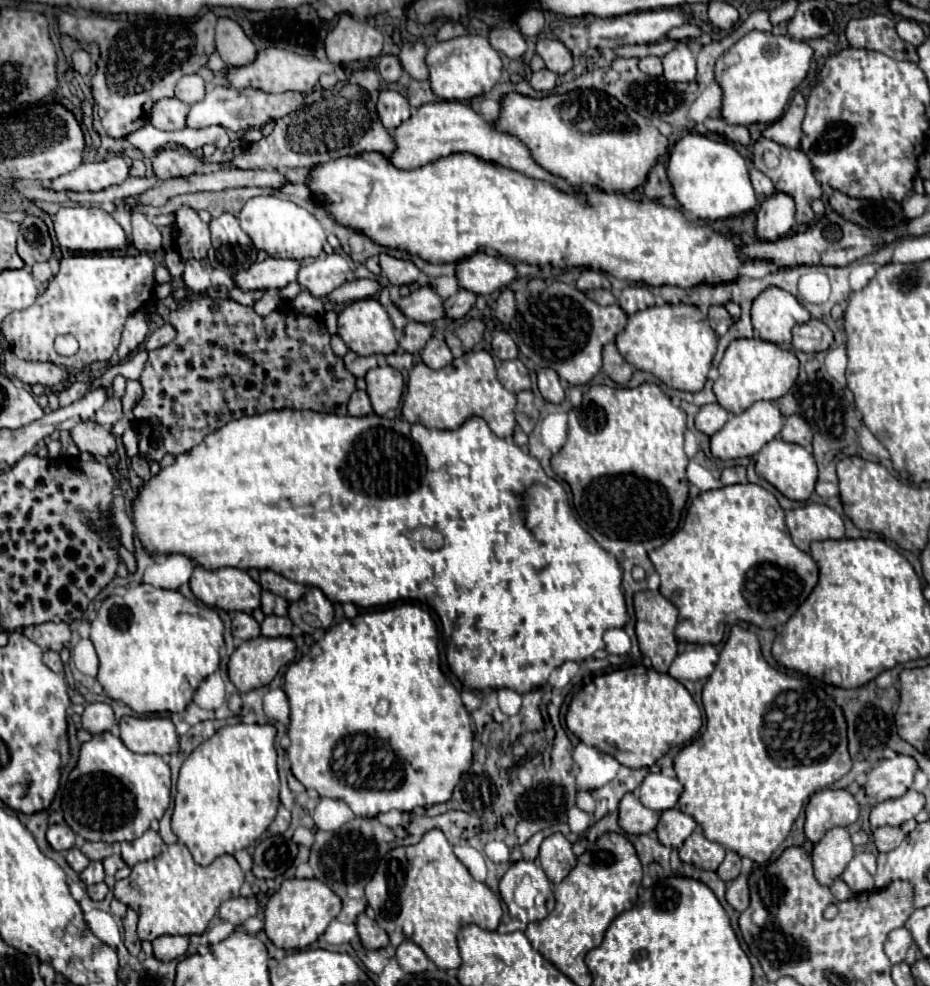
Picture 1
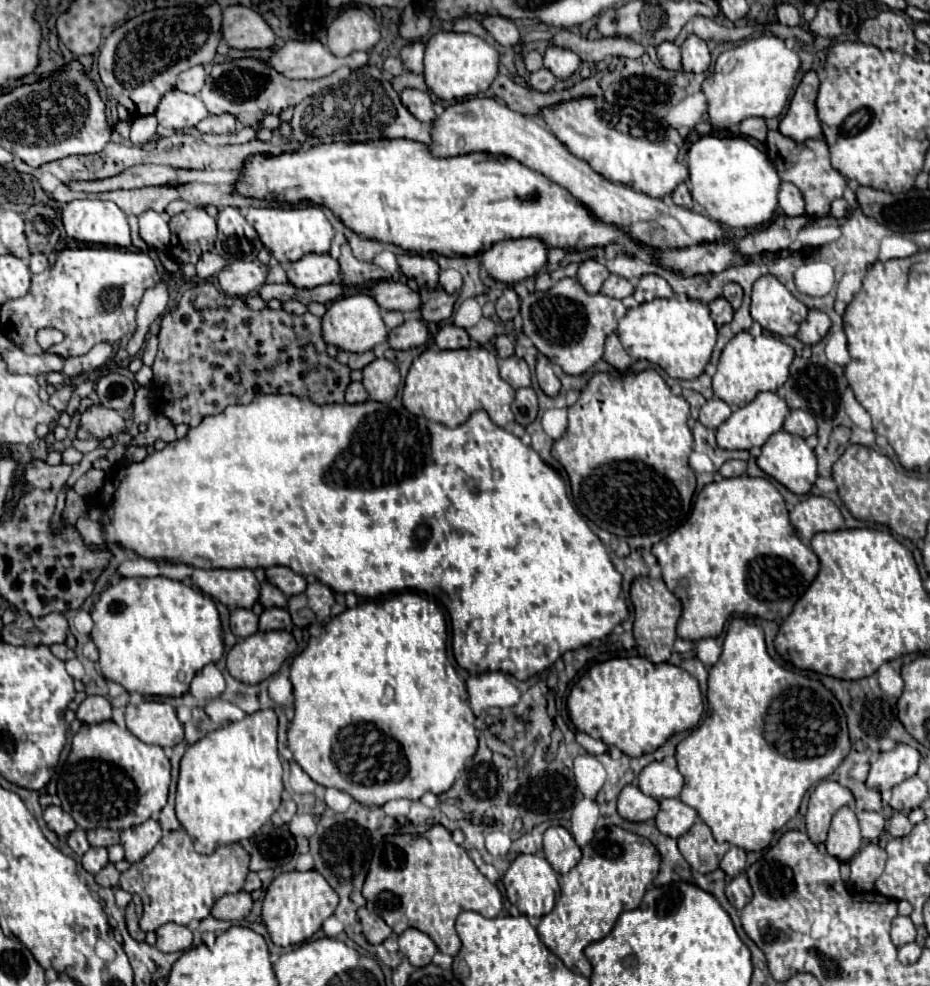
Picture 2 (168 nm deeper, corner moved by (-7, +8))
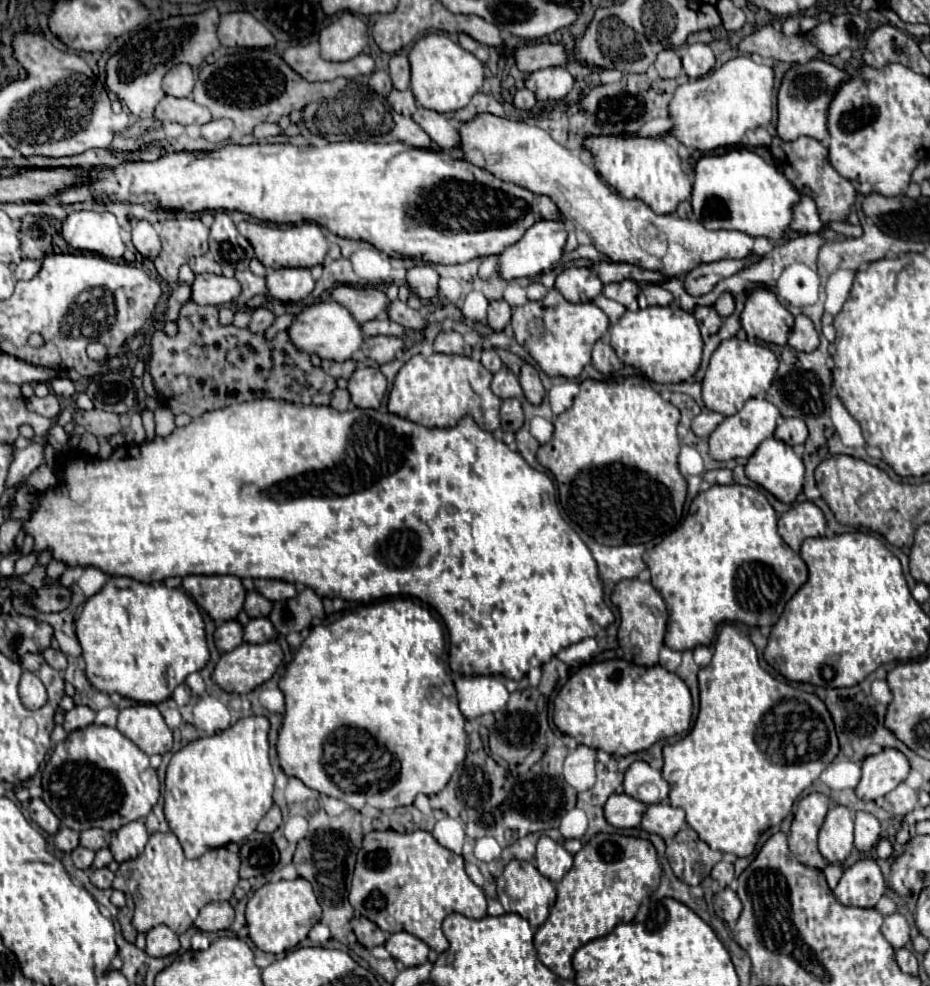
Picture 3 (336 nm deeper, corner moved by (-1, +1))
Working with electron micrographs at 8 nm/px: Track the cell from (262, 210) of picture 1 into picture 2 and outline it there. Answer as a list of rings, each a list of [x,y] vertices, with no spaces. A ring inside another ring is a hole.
[[[307,204],[303,208],[249,208],[247,222],[257,230],[263,246],[277,262],[295,262],[311,252],[329,252],[329,244],[335,234],[331,222],[317,204]]]

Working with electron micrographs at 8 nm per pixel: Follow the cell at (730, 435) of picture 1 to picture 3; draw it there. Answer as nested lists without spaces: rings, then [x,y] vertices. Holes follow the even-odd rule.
[[[759,397],[749,399],[741,411],[737,411],[731,417],[725,417],[725,421],[709,435],[709,455],[717,461],[751,457],[761,441],[765,441],[767,437],[773,437],[777,417],[779,417],[777,407],[773,403],[769,403],[767,399],[759,399]]]

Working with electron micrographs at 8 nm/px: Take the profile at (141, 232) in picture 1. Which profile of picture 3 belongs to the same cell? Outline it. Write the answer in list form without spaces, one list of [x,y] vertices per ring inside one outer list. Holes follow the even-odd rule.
[[[137,221],[133,225],[133,245],[147,259],[155,259],[159,255],[161,241],[149,221]]]

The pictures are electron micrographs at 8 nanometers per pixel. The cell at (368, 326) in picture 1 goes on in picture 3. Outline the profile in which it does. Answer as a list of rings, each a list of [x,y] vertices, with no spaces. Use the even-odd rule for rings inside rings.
[[[335,301],[303,307],[303,311],[293,319],[287,333],[299,351],[315,353],[321,359],[331,359],[331,361],[347,361],[351,353],[357,351],[363,343],[361,325],[349,315],[349,311],[345,311],[345,307],[341,307]]]

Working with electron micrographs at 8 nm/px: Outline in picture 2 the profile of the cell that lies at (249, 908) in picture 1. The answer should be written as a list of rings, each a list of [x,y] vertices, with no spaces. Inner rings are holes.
[[[241,890],[241,892],[235,892],[235,894],[225,894],[221,896],[213,910],[211,910],[211,916],[219,918],[219,920],[243,920],[253,908],[253,898],[249,892]]]

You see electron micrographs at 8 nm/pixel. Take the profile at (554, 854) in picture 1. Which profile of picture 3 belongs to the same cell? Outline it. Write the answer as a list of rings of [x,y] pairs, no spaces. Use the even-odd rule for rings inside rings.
[[[541,837],[537,843],[537,869],[551,881],[561,881],[561,877],[573,866],[573,855],[565,851],[561,843],[549,837]]]

